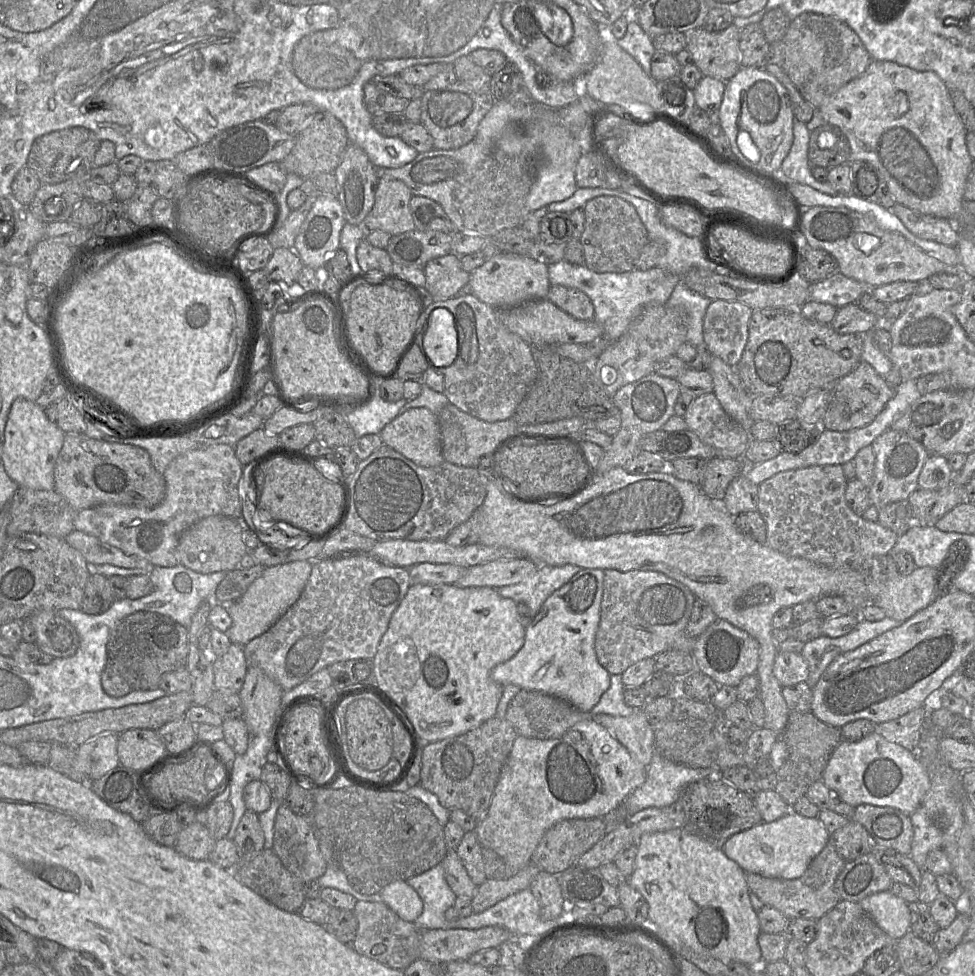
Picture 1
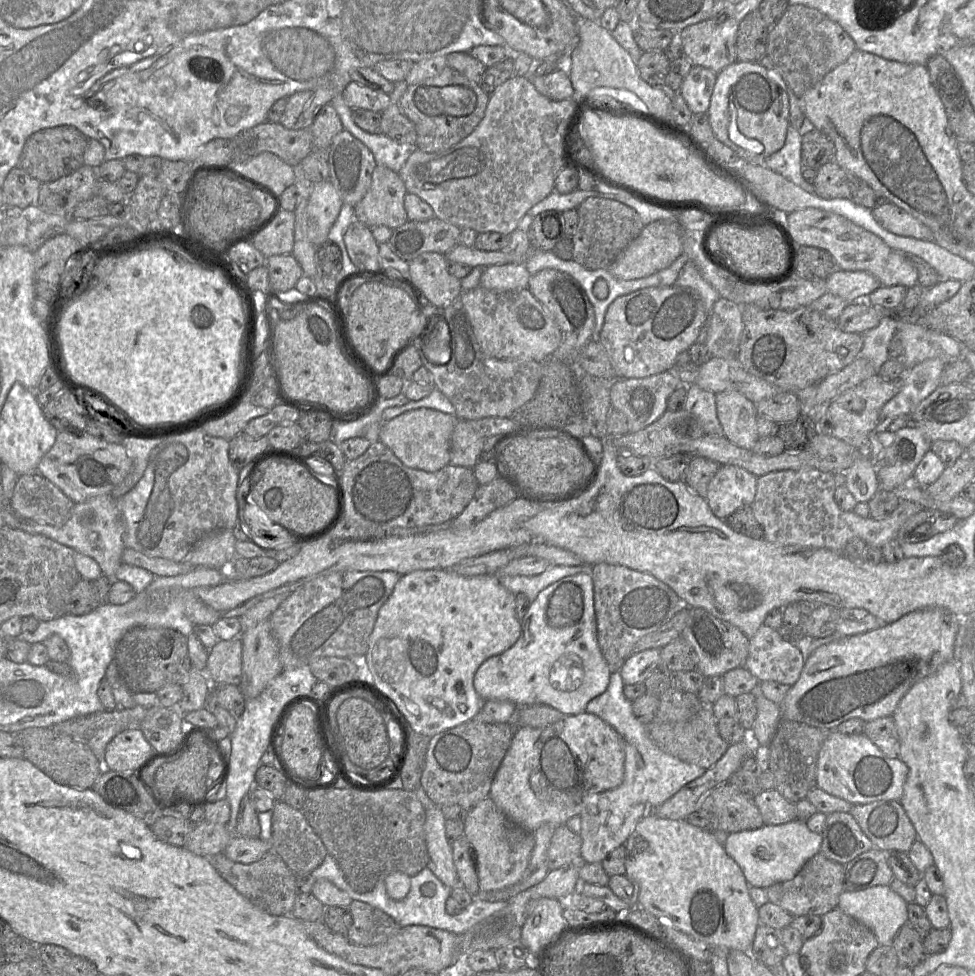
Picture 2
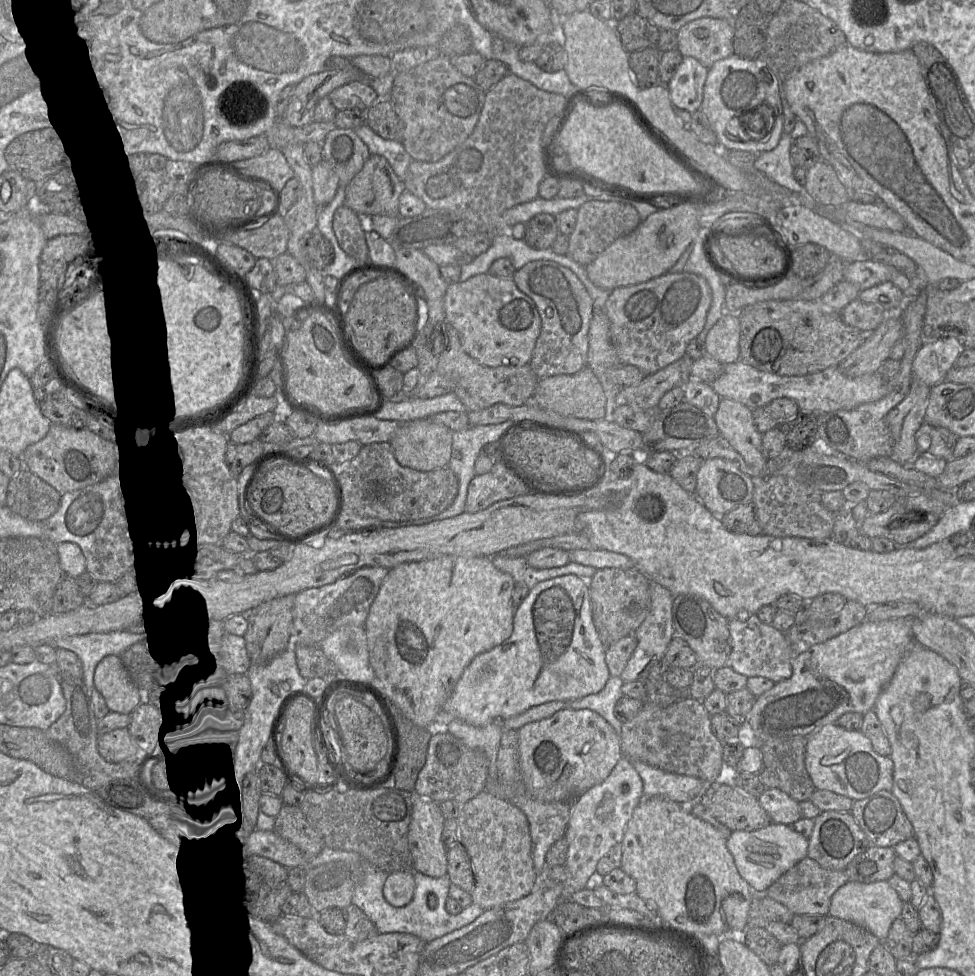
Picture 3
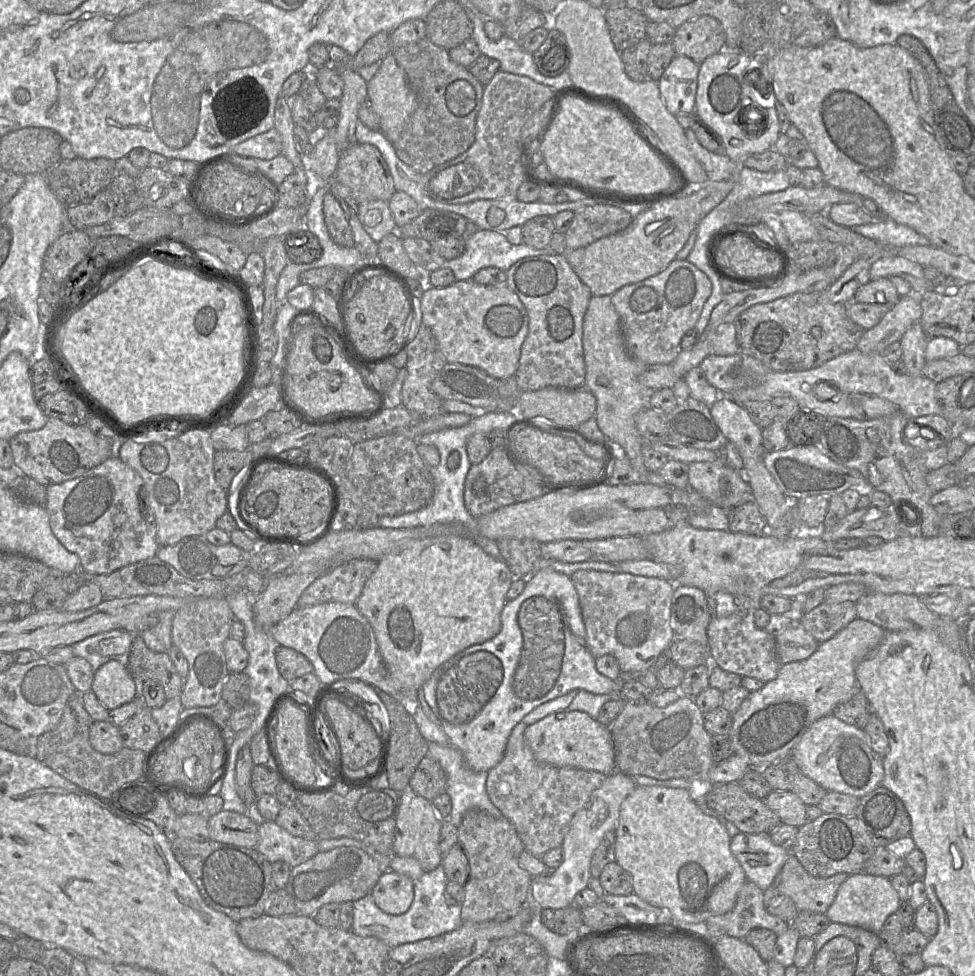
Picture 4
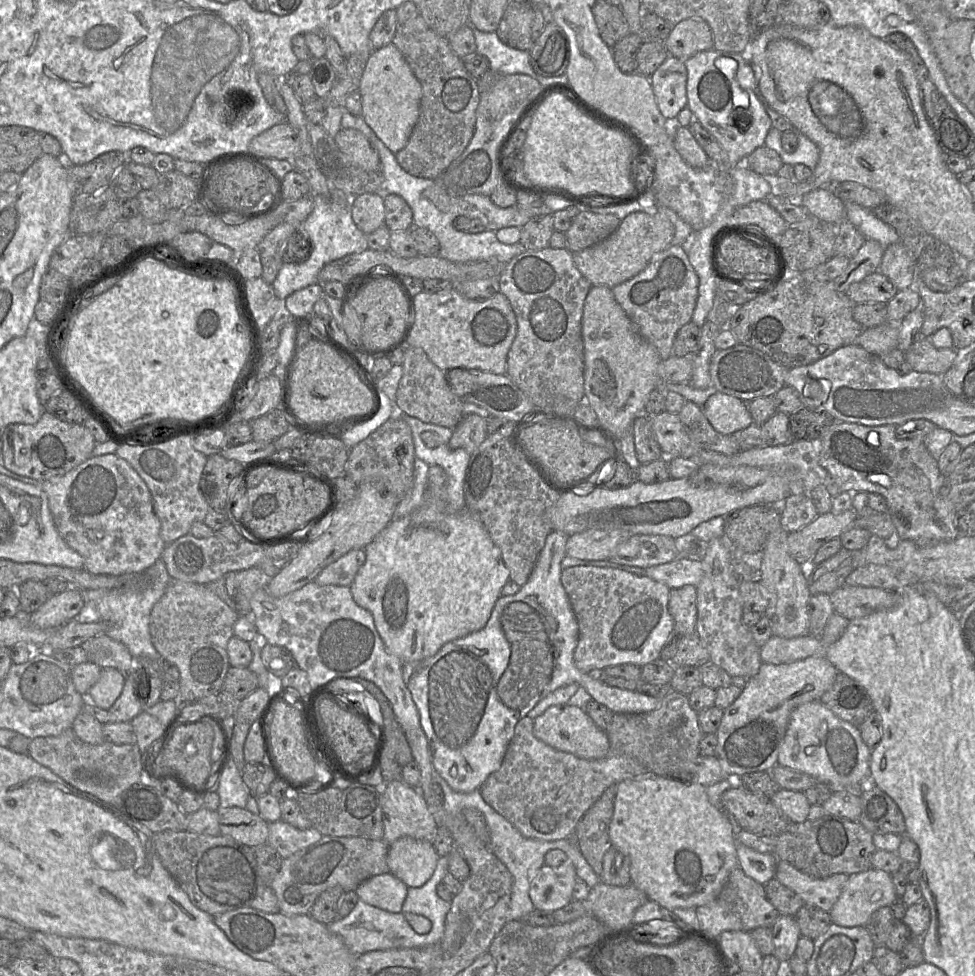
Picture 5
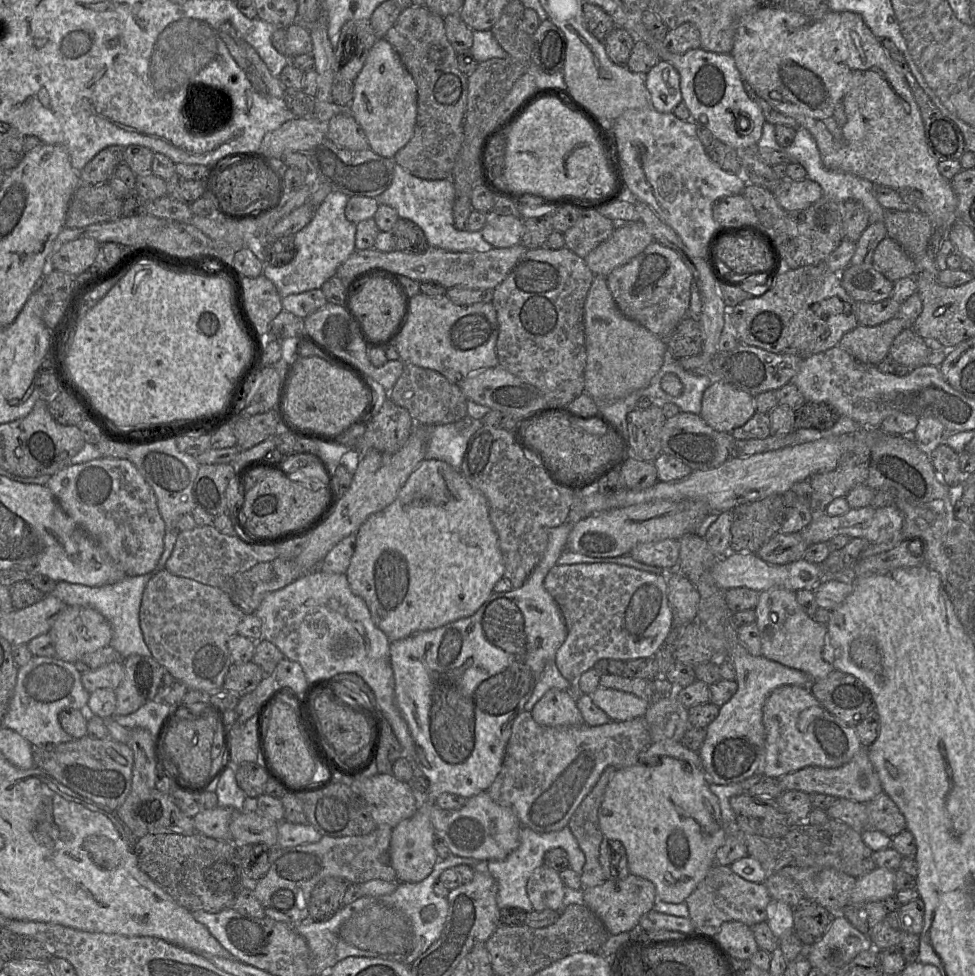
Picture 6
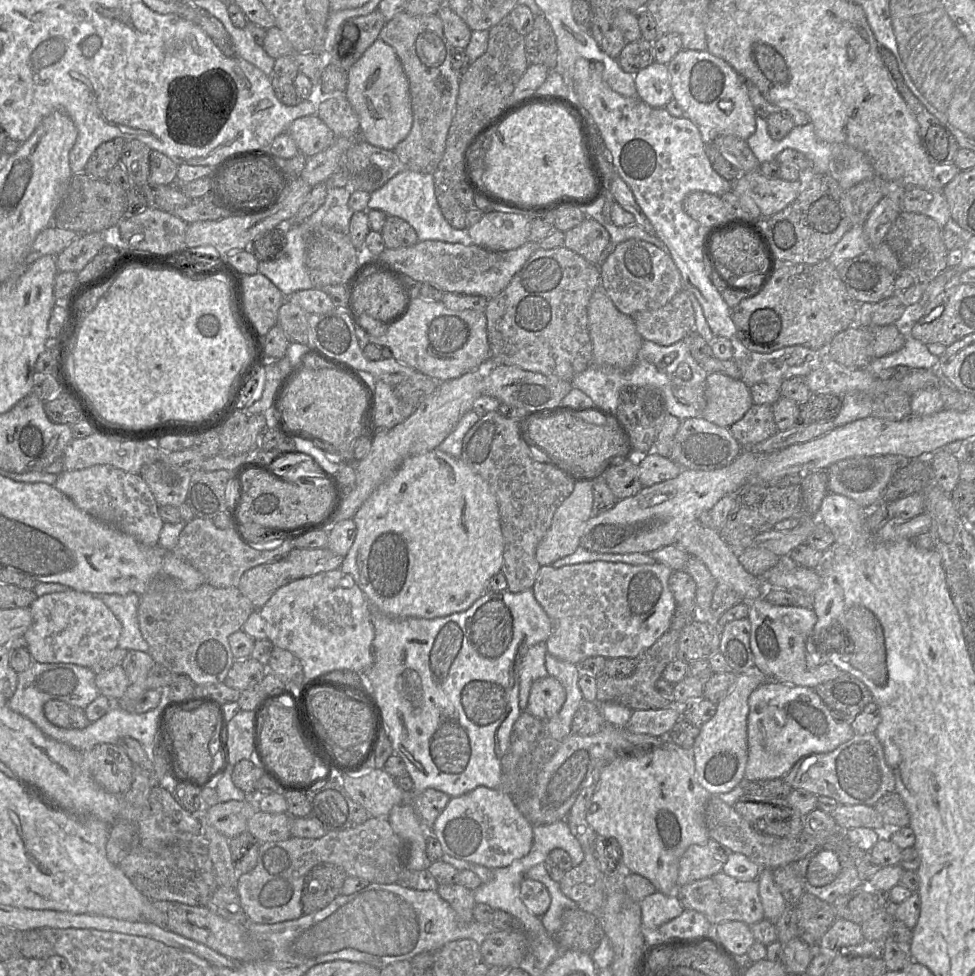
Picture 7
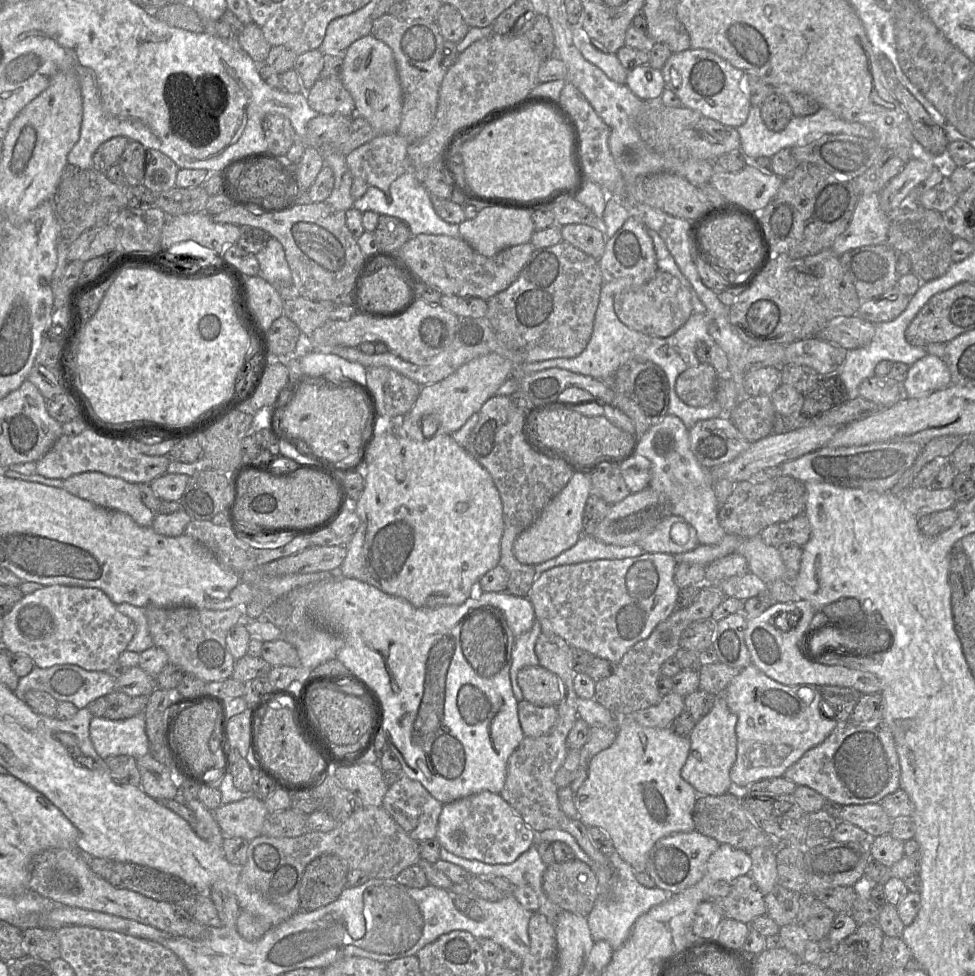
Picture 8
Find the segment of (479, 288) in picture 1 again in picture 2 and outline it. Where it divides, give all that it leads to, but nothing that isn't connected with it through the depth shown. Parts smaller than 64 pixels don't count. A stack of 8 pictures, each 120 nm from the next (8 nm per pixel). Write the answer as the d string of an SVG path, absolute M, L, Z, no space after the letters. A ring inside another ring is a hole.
M523 264L494 265L485 268L479 286L497 292L521 290L528 287L530 277Z

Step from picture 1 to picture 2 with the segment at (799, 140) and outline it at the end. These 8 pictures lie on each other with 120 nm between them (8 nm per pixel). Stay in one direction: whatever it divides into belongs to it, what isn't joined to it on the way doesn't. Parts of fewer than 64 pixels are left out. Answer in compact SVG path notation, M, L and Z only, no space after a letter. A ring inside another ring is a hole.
M789 125L783 147L768 156L764 160L763 165L780 174L804 191L813 194L813 185L805 181L801 175L801 139L802 136L798 130Z

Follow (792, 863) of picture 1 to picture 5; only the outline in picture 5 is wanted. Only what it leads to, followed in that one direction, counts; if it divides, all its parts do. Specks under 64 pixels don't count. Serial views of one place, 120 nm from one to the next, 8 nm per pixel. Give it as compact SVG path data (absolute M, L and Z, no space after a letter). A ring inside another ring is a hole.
M743 844L736 847L738 866L750 878L765 885L775 877L777 858L772 853L761 853Z

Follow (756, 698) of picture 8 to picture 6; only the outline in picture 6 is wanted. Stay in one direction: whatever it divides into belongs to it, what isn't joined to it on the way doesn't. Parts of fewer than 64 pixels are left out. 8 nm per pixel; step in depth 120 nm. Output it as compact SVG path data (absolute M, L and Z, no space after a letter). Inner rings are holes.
M783 685L774 689L763 705L765 760L762 774L780 778L807 766L837 768L848 763L863 747L855 728L830 714L809 691L808 686Z

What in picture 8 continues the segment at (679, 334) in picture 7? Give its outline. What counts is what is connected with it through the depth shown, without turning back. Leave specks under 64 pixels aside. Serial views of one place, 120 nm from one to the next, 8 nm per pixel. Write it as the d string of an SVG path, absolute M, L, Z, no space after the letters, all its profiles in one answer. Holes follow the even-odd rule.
M658 270L654 277L636 289L614 296L614 311L632 330L648 336L666 338L681 328L693 314L689 290L668 272Z

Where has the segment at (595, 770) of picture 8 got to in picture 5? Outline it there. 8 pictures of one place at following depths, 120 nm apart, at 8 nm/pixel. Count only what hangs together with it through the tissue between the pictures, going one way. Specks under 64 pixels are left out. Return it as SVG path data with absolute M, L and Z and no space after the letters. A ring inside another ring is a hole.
M648 772L640 777L619 782L616 785L614 810L609 827L609 837L612 846L621 850L629 859L631 883L642 890L648 899L655 901L670 911L673 911L675 908L696 908L709 903L720 893L730 872L738 866L737 841L728 819L709 802L705 786L684 781L687 780L674 779Z

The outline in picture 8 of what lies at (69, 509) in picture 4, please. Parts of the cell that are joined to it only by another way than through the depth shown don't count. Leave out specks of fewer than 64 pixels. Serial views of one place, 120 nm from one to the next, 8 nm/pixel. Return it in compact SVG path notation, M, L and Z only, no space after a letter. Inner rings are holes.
M84 472L63 481L63 488L102 508L129 515L138 525L151 527L155 513L141 500L139 486L100 472Z

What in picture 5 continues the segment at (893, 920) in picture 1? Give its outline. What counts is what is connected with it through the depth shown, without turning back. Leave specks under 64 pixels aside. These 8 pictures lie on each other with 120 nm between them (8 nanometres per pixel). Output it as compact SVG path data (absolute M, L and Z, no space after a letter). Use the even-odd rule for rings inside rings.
M879 869L849 874L838 900L829 910L831 921L844 927L865 926L877 909L897 897L892 876Z

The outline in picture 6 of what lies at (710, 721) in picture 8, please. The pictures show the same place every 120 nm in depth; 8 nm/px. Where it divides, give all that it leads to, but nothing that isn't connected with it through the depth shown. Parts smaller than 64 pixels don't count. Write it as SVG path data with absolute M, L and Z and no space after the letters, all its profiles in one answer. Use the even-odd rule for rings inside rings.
M740 641L733 650L733 658L729 657L729 660L735 669L737 691L720 707L718 716L705 728L706 737L698 751L701 768L709 782L717 785L740 783L753 775L762 774L765 760L765 728L762 722L765 700L774 689L780 686L797 685L809 687L812 682L810 677L800 670L768 660L761 655L752 656Z

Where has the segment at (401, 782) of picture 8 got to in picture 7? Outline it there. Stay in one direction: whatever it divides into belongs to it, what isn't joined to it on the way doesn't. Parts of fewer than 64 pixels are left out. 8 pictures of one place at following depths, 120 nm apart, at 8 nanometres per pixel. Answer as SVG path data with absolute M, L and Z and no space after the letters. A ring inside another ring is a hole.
M427 788L418 795L413 793L406 793L406 801L402 803L411 803L416 814L421 820L431 828L440 815L440 813L447 806L451 797L434 788Z

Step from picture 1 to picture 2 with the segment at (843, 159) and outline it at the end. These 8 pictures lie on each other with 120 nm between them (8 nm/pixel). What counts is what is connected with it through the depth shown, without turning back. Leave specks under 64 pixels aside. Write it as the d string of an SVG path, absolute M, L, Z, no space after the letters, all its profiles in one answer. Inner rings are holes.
M817 129L806 133L801 139L801 163L803 167L817 170L834 161L835 148L832 140Z

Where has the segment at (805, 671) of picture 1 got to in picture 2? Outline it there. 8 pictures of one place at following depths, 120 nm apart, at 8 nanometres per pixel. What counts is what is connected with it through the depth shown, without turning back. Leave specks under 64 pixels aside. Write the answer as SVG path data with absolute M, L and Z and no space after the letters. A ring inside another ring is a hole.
M762 624L755 635L749 639L748 656L744 667L759 682L775 681L792 686L799 679L803 666L802 652L794 642L783 637L779 629L773 629Z

